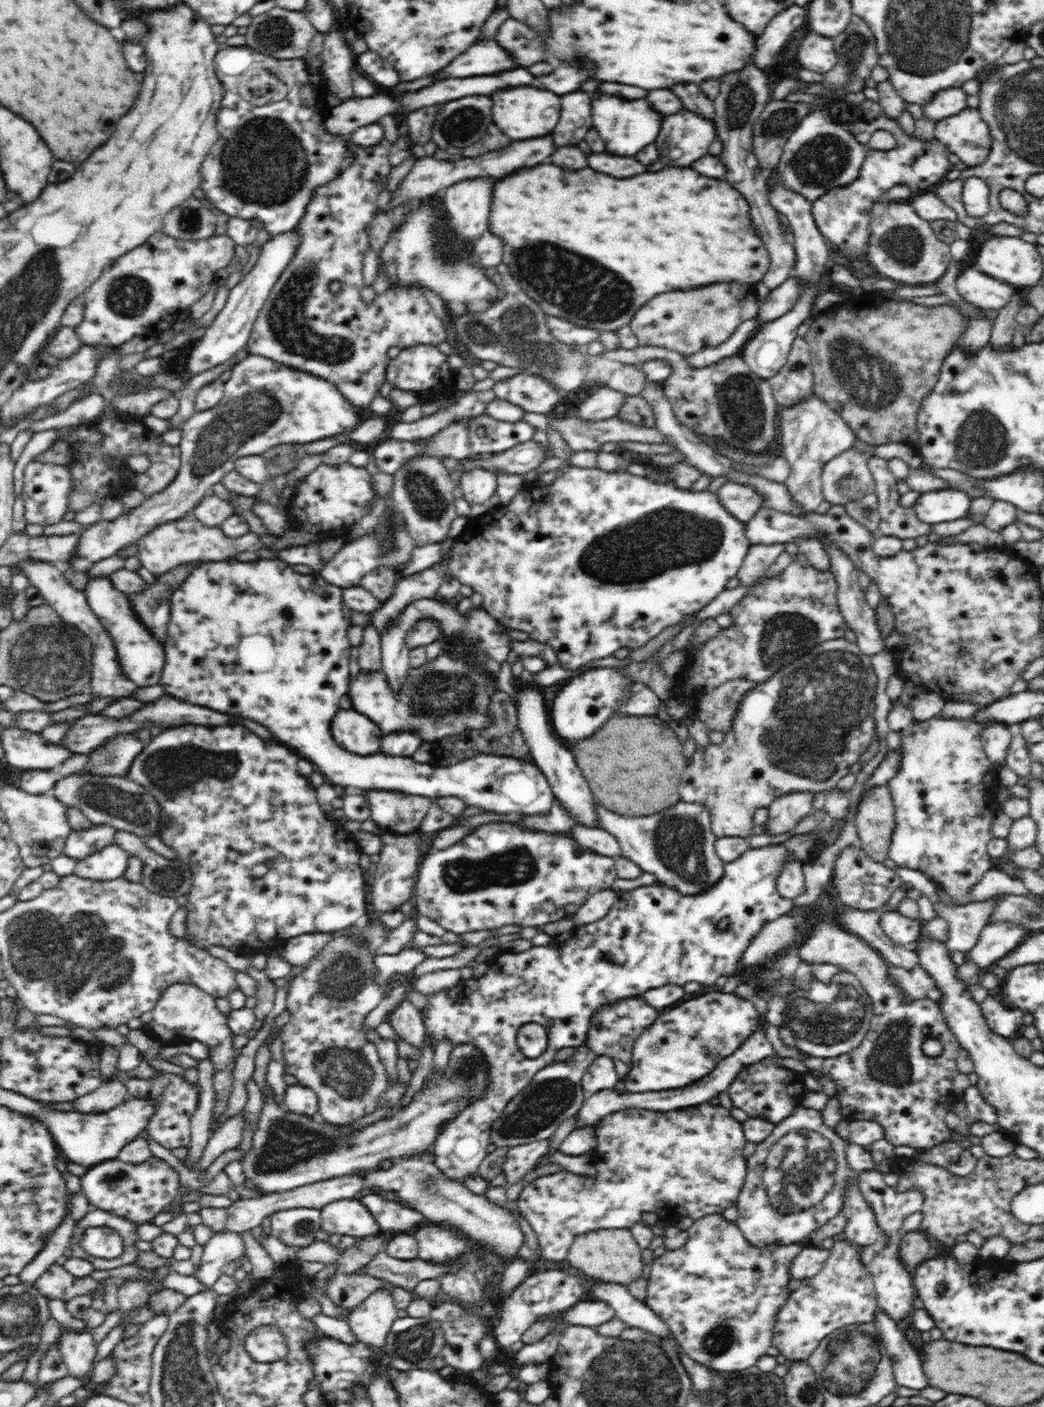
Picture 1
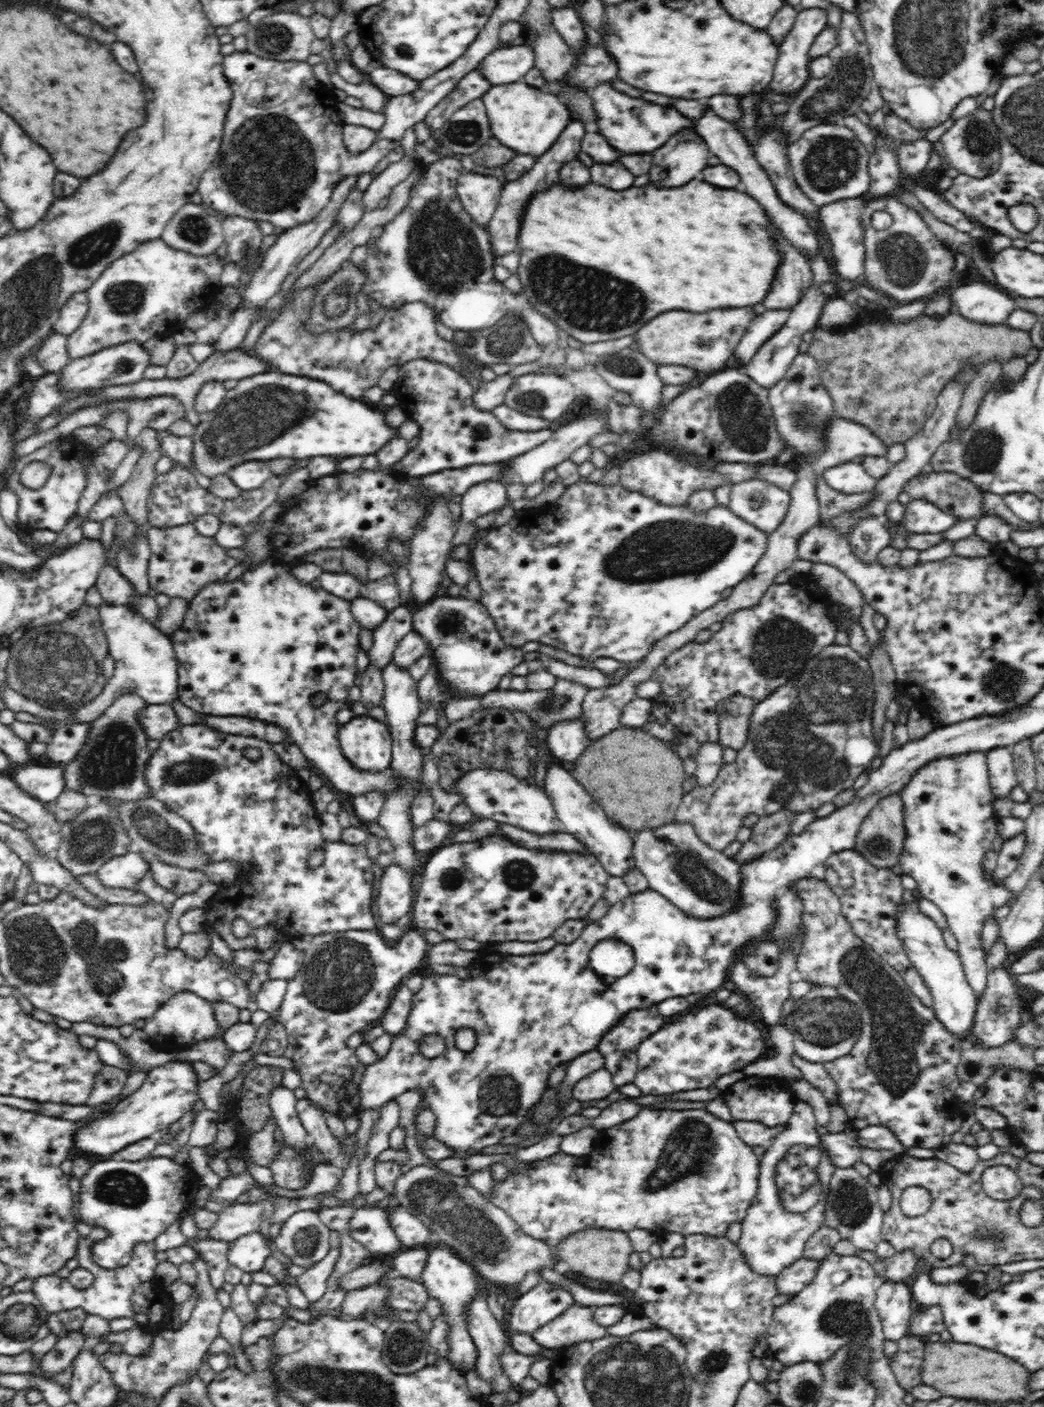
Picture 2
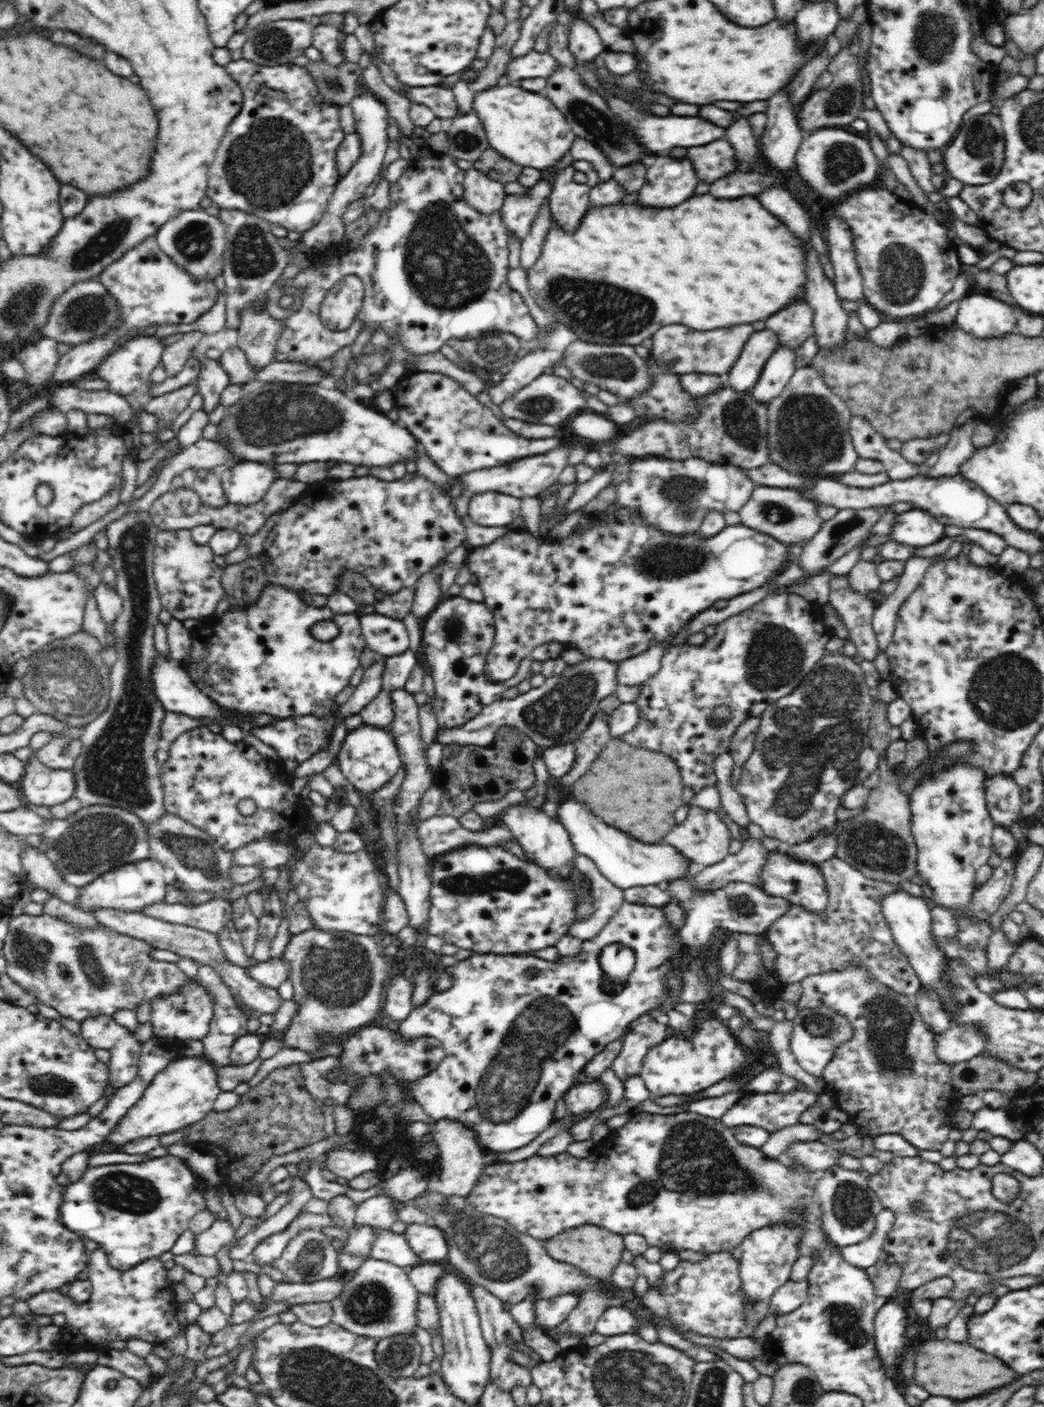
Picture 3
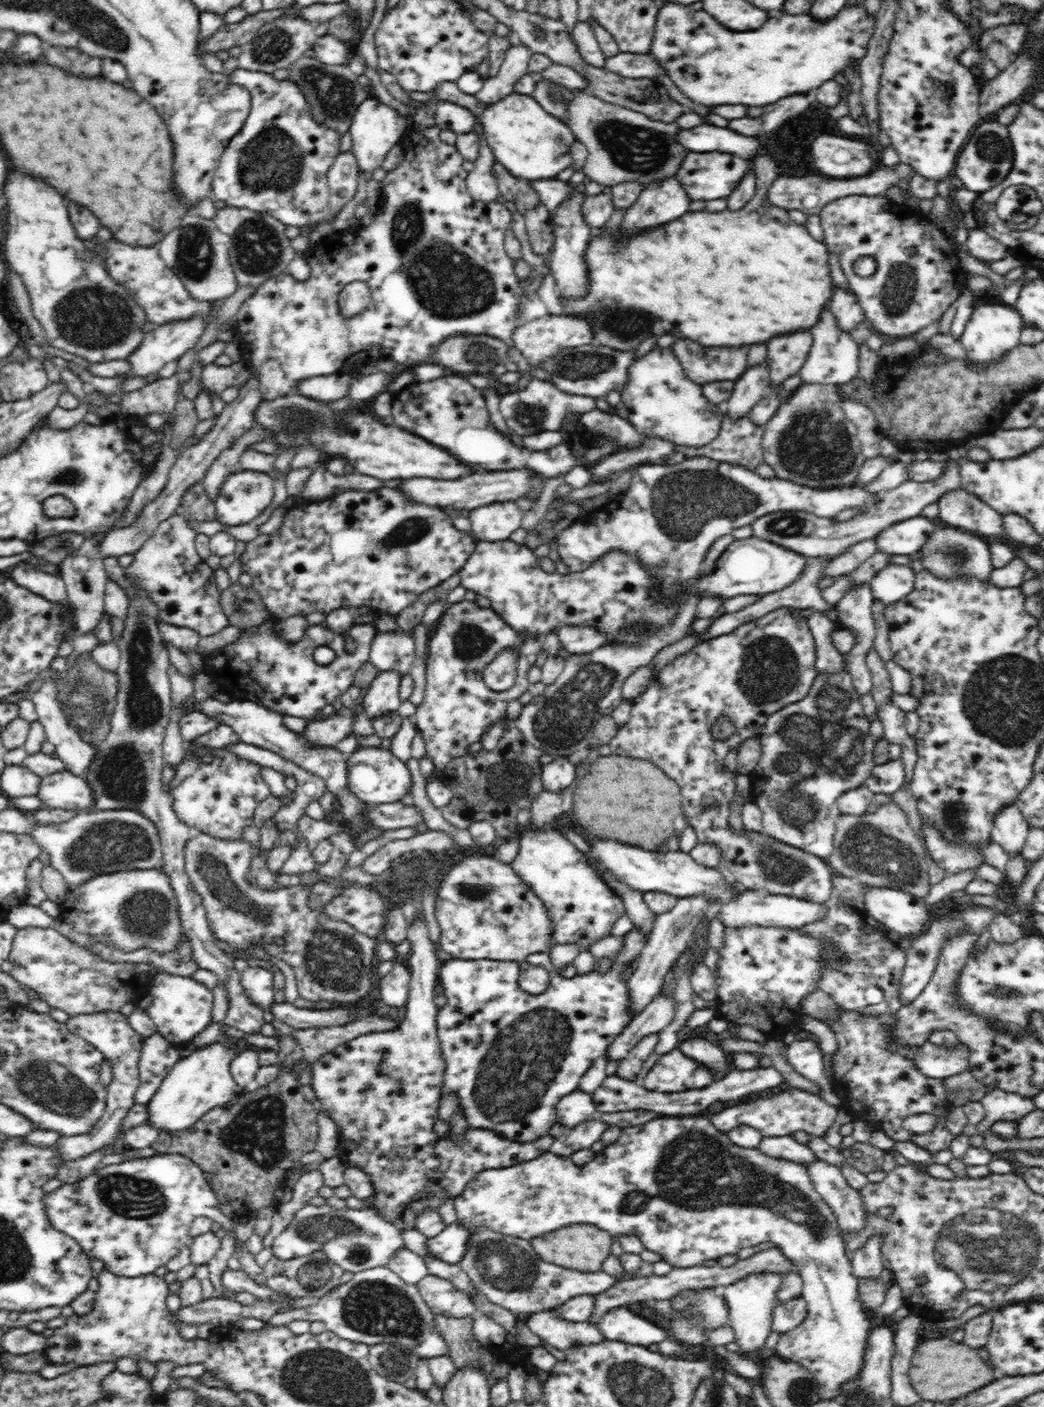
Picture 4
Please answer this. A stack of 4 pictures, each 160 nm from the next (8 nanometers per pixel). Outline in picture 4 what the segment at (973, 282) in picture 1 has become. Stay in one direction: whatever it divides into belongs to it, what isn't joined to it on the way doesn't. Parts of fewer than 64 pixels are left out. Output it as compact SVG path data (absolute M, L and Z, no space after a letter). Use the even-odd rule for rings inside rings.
M983 303L974 306L973 313L965 326L963 335L958 341L964 347L967 358L972 363L982 364L982 367L986 367L987 364L998 363L1008 352L1011 352L1011 349L1020 344L1020 334L1025 326L1022 316L1015 308L1006 304Z

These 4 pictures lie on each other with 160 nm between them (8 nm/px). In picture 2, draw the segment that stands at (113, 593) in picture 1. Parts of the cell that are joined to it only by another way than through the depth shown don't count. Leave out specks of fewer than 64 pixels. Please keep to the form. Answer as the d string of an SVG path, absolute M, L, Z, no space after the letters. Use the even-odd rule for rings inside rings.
M100 604L98 611L106 632L109 654L115 660L112 678L105 684L103 691L88 704L80 707L66 720L46 720L56 729L66 724L92 722L98 718L121 694L136 693L147 704L166 704L178 700L178 663L171 639L156 627L150 625L139 611L128 604L108 606Z

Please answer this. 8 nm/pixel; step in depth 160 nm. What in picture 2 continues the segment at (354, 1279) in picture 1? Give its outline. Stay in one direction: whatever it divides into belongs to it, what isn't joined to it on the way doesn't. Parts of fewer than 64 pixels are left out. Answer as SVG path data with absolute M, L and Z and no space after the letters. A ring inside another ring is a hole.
M398 1276L388 1278L384 1281L386 1283L386 1287L390 1289L388 1292L389 1305L393 1309L397 1309L397 1311L406 1311L418 1313L425 1309L425 1306L428 1301L428 1291L427 1288L419 1281L411 1281L410 1279L406 1279L405 1277Z

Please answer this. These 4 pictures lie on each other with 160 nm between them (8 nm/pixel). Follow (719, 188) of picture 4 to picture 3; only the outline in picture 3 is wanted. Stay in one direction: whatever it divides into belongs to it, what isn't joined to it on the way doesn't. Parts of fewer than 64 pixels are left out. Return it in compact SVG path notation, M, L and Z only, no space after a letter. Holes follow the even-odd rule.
M718 140L706 146L687 149L687 159L695 168L697 179L709 185L718 178L736 171L736 152L726 140Z

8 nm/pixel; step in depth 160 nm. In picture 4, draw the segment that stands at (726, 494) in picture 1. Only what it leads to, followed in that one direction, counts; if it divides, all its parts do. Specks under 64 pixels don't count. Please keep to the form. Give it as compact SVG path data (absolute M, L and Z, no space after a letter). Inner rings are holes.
M980 448L962 449L961 452L955 455L954 459L946 460L945 474L940 479L931 482L913 482L912 480L908 480L900 484L897 488L880 492L878 494L879 500L872 508L856 515L850 520L841 522L832 519L823 520L811 512L782 510L782 512L772 512L772 514L756 518L750 524L753 536L793 550L798 554L804 555L806 558L824 558L825 556L825 558L834 559L840 556L840 554L844 554L844 550L848 550L850 546L854 546L854 544L858 544L862 540L868 540L872 536L877 536L879 532L886 530L892 524L906 520L906 518L920 516L924 506L932 502L938 502L938 498L942 497L945 493L949 494L951 491L959 490L961 488L960 461L956 461L956 458L980 463L988 462L988 459L992 459Z

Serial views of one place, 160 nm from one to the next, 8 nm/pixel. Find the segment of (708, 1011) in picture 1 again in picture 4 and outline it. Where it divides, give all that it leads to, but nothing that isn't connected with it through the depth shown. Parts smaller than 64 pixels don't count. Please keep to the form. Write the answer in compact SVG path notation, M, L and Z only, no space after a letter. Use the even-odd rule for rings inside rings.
M678 1047L654 1057L641 1084L646 1090L660 1093L684 1092L704 1088L714 1082L706 1067L686 1056Z

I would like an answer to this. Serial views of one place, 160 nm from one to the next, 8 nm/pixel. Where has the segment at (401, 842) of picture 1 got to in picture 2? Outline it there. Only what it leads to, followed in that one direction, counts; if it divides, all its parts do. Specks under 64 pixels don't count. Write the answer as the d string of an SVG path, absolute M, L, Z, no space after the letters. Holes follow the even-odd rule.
M392 862L381 878L378 888L378 914L384 924L394 924L413 910L416 890L413 889L414 872L402 869Z

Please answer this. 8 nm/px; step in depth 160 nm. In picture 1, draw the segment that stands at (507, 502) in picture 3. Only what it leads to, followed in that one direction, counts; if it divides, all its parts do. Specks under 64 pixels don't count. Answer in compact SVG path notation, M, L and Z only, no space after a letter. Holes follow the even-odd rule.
M474 468L474 470L464 472L460 487L463 498L469 506L484 504L497 492L497 476L489 470Z

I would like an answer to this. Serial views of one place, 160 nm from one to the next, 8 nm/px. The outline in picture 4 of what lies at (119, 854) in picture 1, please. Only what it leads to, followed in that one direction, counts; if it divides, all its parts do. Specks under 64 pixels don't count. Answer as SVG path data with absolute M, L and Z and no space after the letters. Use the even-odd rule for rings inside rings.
M162 868L151 870L133 869L130 871L114 872L90 878L78 886L71 886L59 903L59 914L80 934L91 934L99 942L113 944L115 948L130 952L138 948L149 948L156 952L174 952L178 942L185 938L180 924L178 900L170 879Z

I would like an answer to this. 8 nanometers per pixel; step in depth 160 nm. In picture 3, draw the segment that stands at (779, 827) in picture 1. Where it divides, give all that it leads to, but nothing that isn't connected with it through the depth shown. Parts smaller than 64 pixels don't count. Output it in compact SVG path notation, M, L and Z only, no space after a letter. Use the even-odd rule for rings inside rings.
M750 821L746 829L749 833L749 838L746 841L742 841L743 847L738 854L729 854L720 863L708 867L700 867L699 871L695 873L696 878L693 881L696 891L710 891L712 893L734 882L759 885L760 872L762 872L770 852L762 845L761 840L766 835L764 835L760 825Z

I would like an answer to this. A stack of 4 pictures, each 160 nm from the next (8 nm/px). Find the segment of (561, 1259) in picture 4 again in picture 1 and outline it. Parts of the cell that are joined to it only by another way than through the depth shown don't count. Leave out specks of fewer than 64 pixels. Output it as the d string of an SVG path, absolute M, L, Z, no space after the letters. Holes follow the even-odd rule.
M604 1228L576 1236L567 1252L568 1262L589 1278L627 1285L642 1276L642 1248L626 1228Z

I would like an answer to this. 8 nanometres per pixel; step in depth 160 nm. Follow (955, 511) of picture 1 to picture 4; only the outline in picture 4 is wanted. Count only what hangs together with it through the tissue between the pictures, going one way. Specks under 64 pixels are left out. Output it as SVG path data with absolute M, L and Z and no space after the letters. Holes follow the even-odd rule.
M922 515L896 522L877 534L877 552L885 552L891 556L914 554L921 550L921 546L936 527L934 519Z

